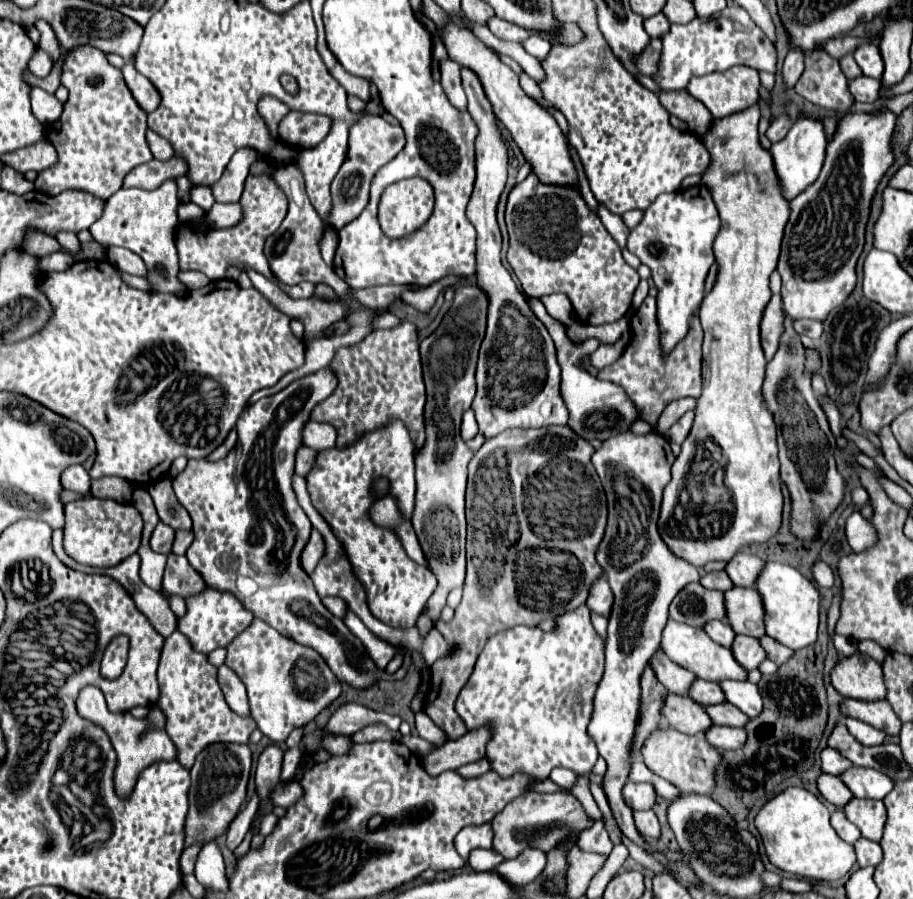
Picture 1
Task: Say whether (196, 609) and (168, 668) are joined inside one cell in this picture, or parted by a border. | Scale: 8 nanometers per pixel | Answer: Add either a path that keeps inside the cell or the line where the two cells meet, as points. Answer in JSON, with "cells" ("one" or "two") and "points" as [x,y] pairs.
{"cells":"two","points":[[178,631],[189,637],[190,643],[193,645],[193,648],[197,649],[197,652],[207,655]]}

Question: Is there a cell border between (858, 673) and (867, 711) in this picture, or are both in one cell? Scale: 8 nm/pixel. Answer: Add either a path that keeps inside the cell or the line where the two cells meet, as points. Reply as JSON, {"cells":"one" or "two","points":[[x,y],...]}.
{"cells":"two","points":[[844,698],[862,700],[865,702],[887,699]]}

